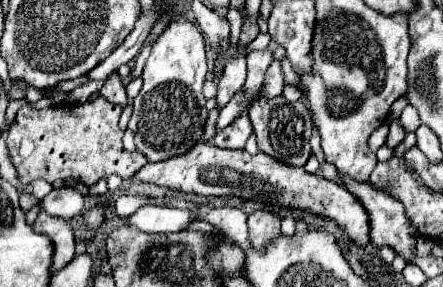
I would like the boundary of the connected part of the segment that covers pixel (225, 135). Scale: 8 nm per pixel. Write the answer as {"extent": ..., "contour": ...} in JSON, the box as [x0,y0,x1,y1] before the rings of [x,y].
{"extent":[211,116,253,150],"contour":[[[241,116],[237,120],[233,120],[229,126],[225,126],[223,130],[215,132],[215,136],[211,138],[211,142],[215,146],[219,146],[219,148],[231,148],[231,150],[243,148],[245,142],[247,142],[247,138],[251,136],[251,132],[253,132],[253,128],[249,124],[249,118]]]}

